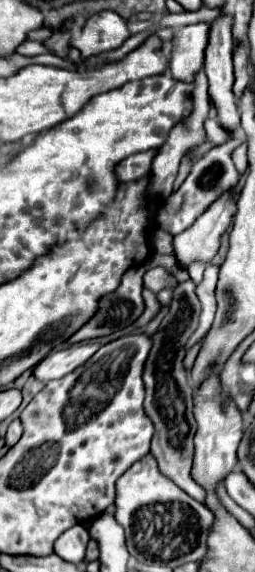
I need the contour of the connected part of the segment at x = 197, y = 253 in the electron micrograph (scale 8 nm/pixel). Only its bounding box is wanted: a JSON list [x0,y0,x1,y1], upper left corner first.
[173,191,237,267]

